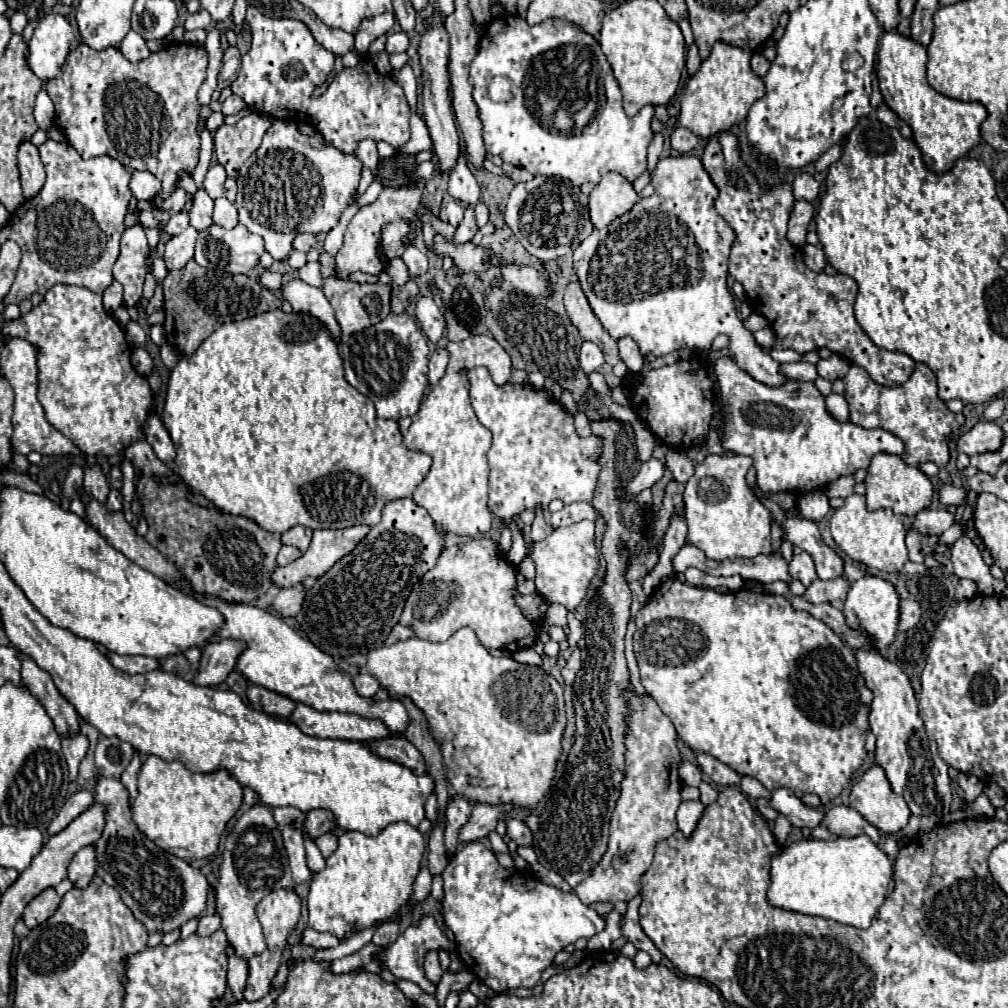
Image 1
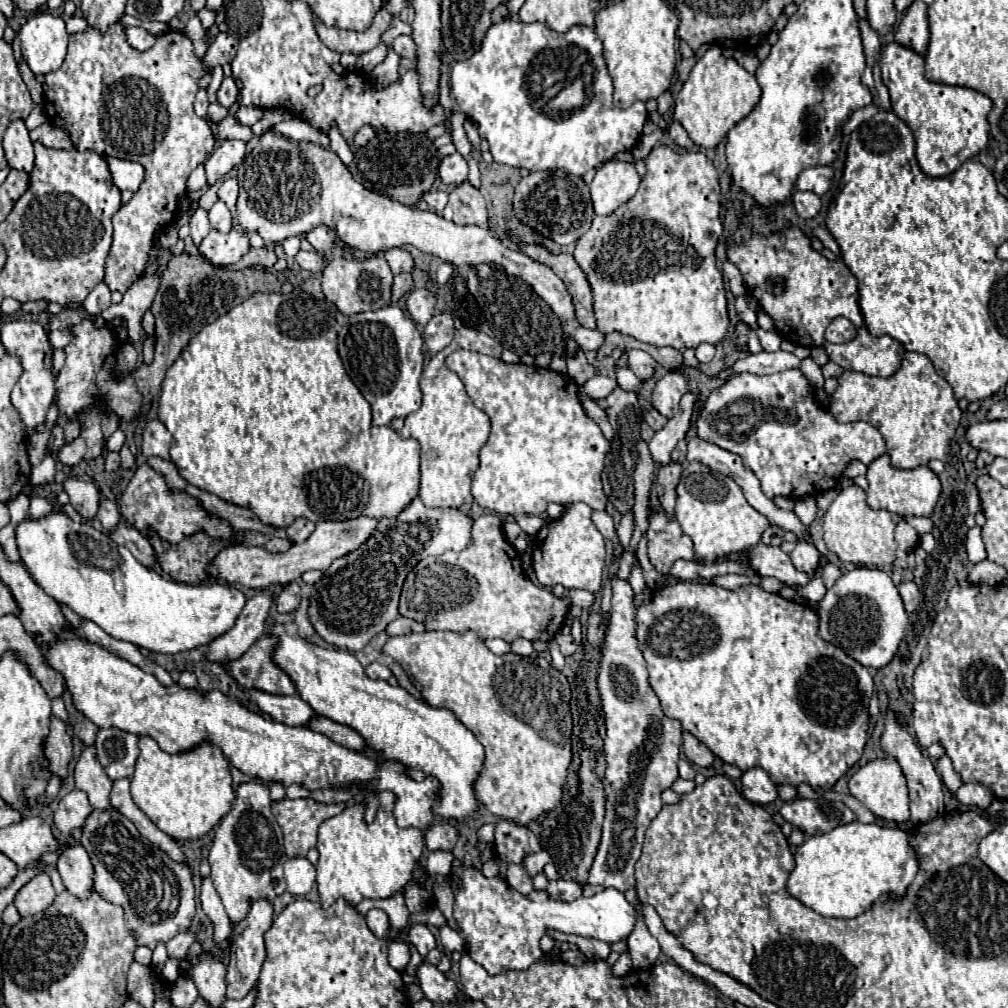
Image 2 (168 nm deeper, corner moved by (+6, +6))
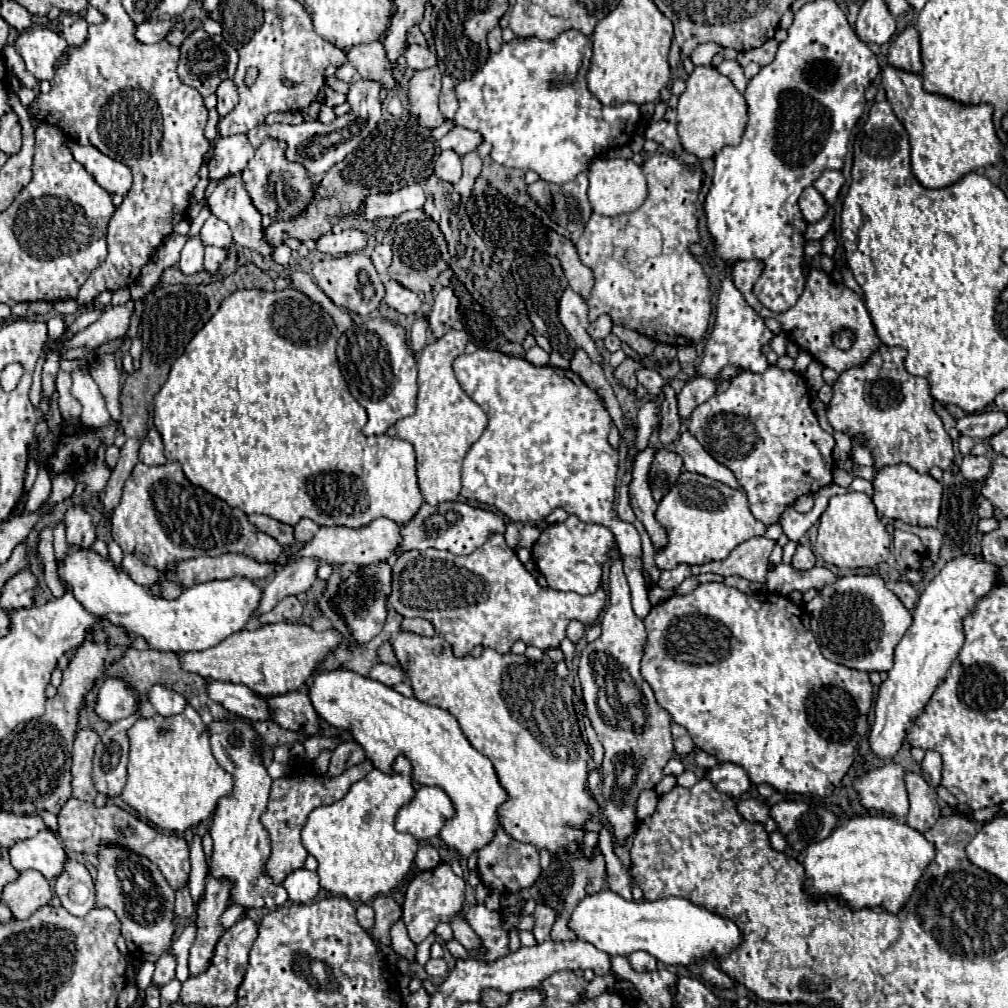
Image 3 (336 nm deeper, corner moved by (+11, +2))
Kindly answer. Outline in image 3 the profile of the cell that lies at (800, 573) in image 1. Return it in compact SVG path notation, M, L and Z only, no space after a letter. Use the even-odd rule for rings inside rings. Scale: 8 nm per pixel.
M798 545L796 555L792 559L792 567L804 571L804 569L812 569L814 565L816 565L816 557L814 557L812 549L810 547L804 547L804 545Z

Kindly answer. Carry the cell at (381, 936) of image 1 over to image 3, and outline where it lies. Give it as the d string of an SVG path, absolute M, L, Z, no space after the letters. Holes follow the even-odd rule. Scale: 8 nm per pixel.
M366 903L358 905L358 907L356 907L356 917L358 917L358 923L360 923L366 931L372 929L372 925L374 925L374 909L372 909L370 905L366 905Z

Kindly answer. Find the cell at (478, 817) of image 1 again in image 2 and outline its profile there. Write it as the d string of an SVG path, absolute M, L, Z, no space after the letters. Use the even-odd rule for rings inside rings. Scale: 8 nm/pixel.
M437 819L425 833L425 843L427 843L427 849L429 851L435 851L435 849L453 849L455 843L457 843L457 827L453 827L449 821L441 821Z

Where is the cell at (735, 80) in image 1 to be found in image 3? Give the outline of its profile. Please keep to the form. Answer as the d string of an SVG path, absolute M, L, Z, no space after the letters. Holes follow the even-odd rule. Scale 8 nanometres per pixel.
M696 67L686 81L686 91L678 101L678 137L686 153L700 159L712 159L726 145L738 145L746 129L748 107L732 81L712 67Z

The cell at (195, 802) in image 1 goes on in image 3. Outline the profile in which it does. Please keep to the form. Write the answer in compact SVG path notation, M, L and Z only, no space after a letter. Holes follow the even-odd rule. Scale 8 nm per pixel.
M192 705L180 715L138 719L128 729L128 741L128 783L120 797L154 825L182 833L188 827L210 819L220 797L232 793L232 775L216 763L206 725Z

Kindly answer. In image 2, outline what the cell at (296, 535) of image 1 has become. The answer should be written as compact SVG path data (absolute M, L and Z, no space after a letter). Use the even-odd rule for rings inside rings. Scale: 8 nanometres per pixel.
M297 519L295 523L291 523L285 533L293 543L303 543L315 529L315 523L311 523L309 519Z

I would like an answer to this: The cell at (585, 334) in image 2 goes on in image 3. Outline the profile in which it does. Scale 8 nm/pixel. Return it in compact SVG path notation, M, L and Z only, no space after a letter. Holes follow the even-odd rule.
M600 315L596 321L590 323L590 327L588 327L588 335L590 335L592 339L604 339L604 337L610 335L612 325L614 325L614 323L612 323L612 319L610 319L608 315Z

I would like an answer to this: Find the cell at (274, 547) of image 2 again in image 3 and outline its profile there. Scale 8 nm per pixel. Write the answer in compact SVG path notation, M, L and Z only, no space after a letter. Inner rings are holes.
M178 461L154 467L144 463L136 465L124 485L120 505L114 509L112 539L124 553L132 553L142 559L144 565L160 571L164 571L168 563L200 555L240 553L258 563L274 563L282 553L282 545L274 537L258 531L244 511L192 485Z

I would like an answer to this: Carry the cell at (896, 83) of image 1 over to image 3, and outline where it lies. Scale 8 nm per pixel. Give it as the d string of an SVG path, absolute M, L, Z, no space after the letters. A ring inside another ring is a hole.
M890 65L882 71L882 87L886 89L886 99L890 101L894 115L908 131L910 147L912 147L912 173L922 183L922 187L926 187L926 189L950 187L956 181L960 181L964 175L978 171L982 167L988 167L988 165L996 165L996 161L1000 159L1000 141L996 137L994 123L992 123L992 113L994 113L992 105L986 105L986 103L962 105L948 97L926 93L922 87L920 75L906 73L906 71L894 69Z

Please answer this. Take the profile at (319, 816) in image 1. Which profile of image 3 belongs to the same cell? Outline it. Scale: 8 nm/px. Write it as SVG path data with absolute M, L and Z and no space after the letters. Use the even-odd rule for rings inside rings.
M344 741L344 743L340 743L340 745L332 751L328 775L330 775L330 777L336 777L336 775L340 775L346 767L358 765L358 763L364 761L364 759L366 759L364 749L362 749L356 741Z

